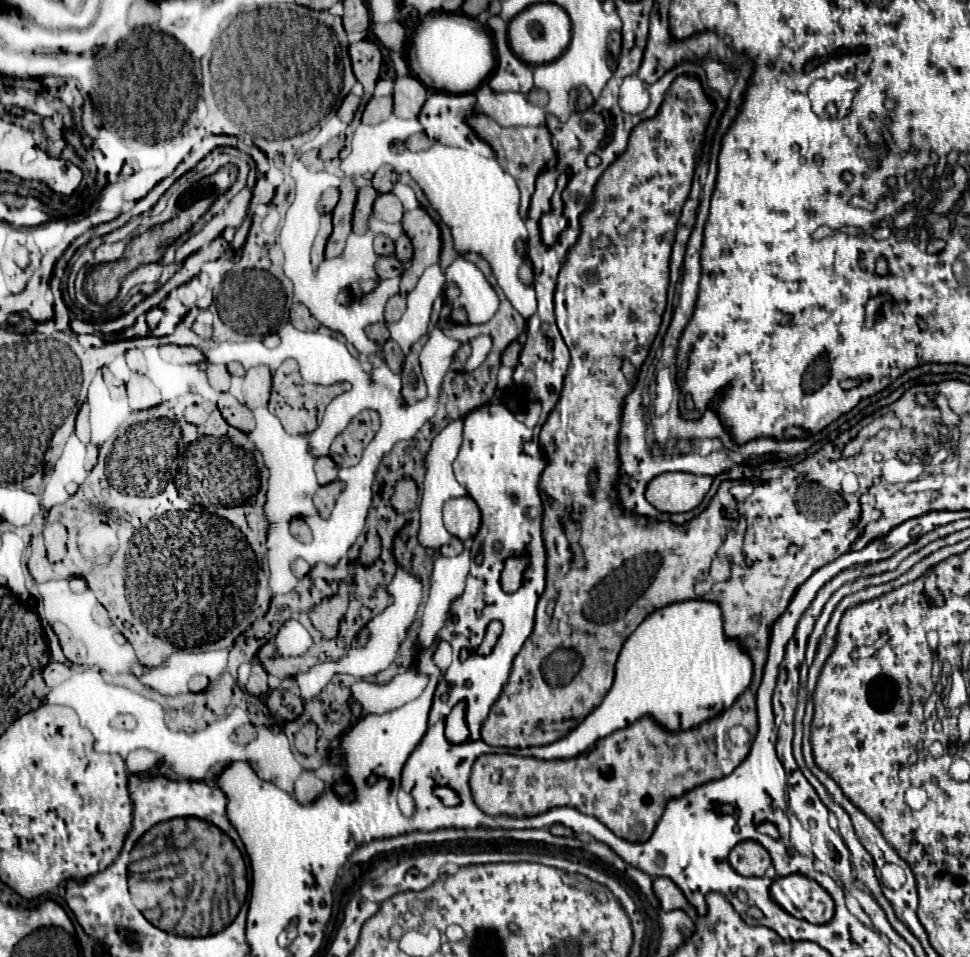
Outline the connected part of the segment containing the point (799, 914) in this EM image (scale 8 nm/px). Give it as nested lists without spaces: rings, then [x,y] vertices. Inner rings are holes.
[[[802,874],[776,878],[770,893],[788,914],[812,924],[828,924],[834,916],[832,896],[816,880]]]

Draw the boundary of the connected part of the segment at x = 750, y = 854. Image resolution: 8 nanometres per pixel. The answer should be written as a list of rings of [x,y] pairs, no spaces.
[[[752,840],[736,844],[728,860],[732,868],[742,876],[764,876],[764,872],[772,864],[770,854],[758,842],[752,842]]]

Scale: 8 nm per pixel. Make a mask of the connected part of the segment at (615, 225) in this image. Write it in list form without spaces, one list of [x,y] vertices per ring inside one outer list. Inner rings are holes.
[[[682,76],[672,82],[660,112],[652,120],[644,120],[632,130],[628,150],[616,162],[612,162],[598,180],[594,188],[594,204],[580,218],[580,240],[570,248],[564,268],[560,270],[554,293],[555,319],[558,308],[564,316],[562,322],[558,324],[556,320],[556,324],[572,360],[564,380],[562,396],[542,426],[542,448],[548,456],[548,468],[542,472],[538,490],[544,504],[544,544],[548,556],[546,590],[536,608],[534,630],[514,658],[510,678],[500,698],[490,708],[486,722],[482,724],[482,740],[490,746],[542,746],[558,740],[558,732],[538,732],[538,726],[570,718],[584,720],[612,686],[614,664],[626,638],[654,610],[678,600],[694,598],[694,584],[708,574],[710,562],[716,558],[716,550],[724,544],[726,536],[734,532],[734,520],[728,520],[732,524],[724,526],[724,530],[710,530],[712,506],[708,506],[704,514],[684,526],[656,524],[638,516],[622,514],[622,510],[614,504],[612,490],[612,482],[618,478],[616,436],[620,430],[620,408],[624,396],[630,392],[620,364],[624,358],[628,358],[632,366],[640,368],[660,328],[662,312],[666,308],[668,260],[672,254],[676,224],[690,192],[696,152],[700,152],[710,114],[712,106],[696,78]],[[592,472],[598,474],[594,484],[590,482]],[[570,526],[574,526],[574,542],[582,552],[582,564],[572,562],[568,534]],[[558,648],[578,648],[578,654],[582,656],[582,668],[580,676],[574,676],[570,684],[550,688],[540,666],[542,660]]]

